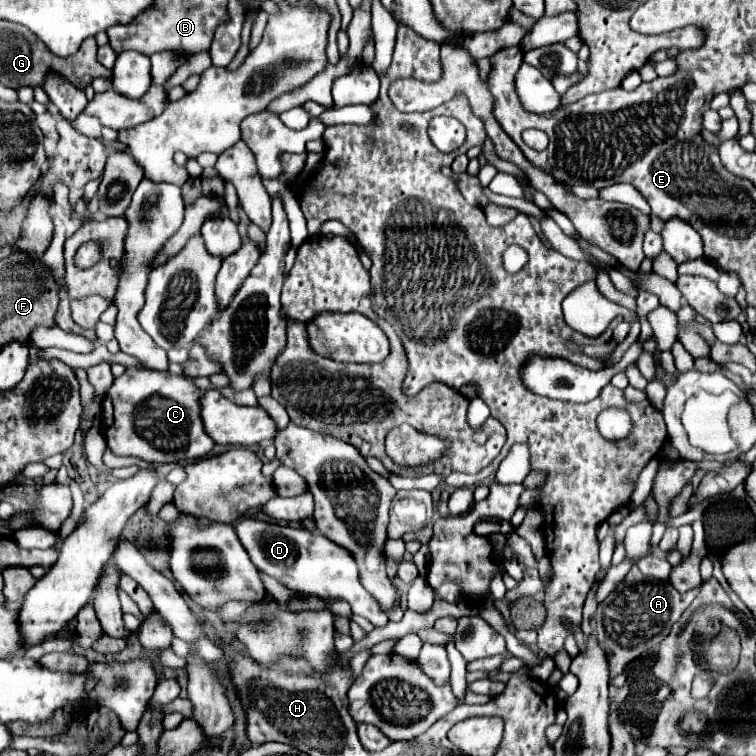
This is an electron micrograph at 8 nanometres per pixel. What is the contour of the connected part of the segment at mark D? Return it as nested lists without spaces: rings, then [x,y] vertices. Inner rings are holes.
[[[243,520],[237,526],[237,536],[243,548],[249,552],[253,564],[287,588],[303,590],[321,598],[343,598],[349,604],[357,604],[357,614],[369,618],[373,626],[387,624],[387,614],[359,580],[359,568],[353,554],[323,534],[301,528],[285,528],[263,520]],[[303,584],[309,584],[309,588]]]

